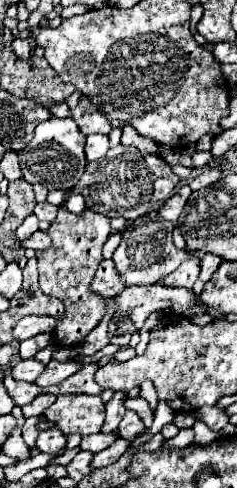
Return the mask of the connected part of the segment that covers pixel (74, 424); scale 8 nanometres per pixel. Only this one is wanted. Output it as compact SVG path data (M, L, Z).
M68 394L58 396L56 402L44 410L50 422L56 422L66 436L94 434L104 424L104 402L100 396Z

